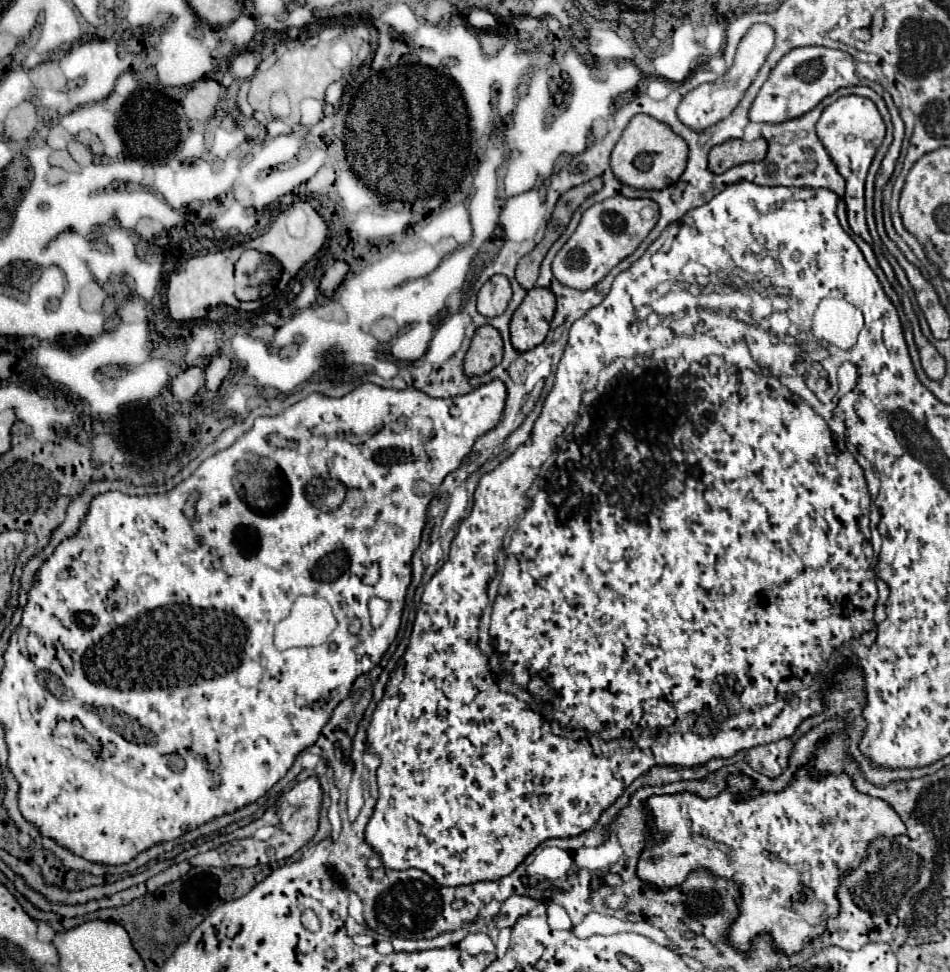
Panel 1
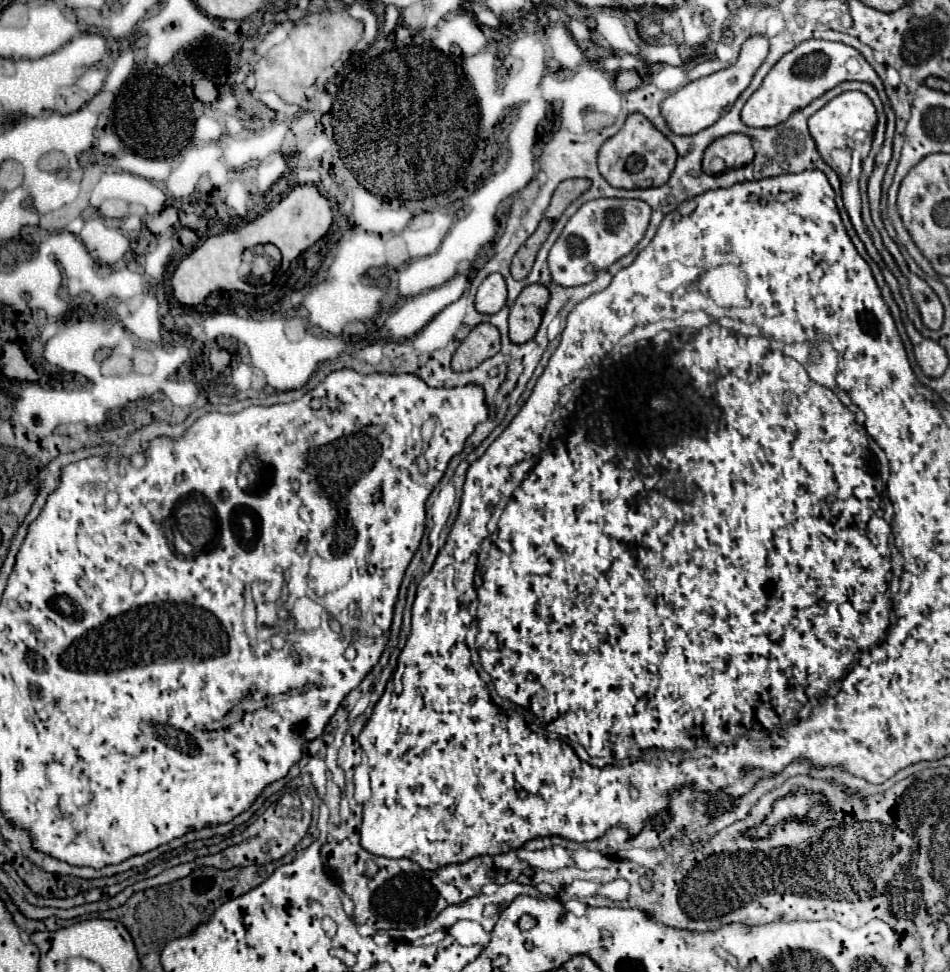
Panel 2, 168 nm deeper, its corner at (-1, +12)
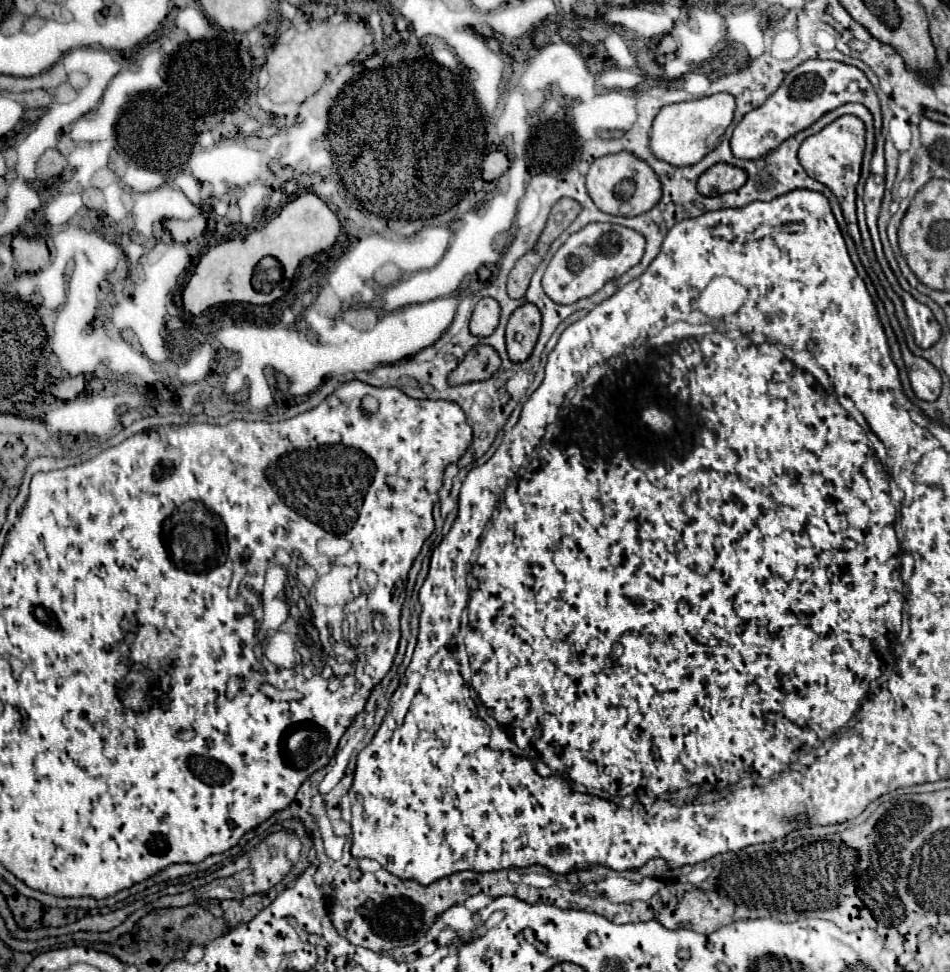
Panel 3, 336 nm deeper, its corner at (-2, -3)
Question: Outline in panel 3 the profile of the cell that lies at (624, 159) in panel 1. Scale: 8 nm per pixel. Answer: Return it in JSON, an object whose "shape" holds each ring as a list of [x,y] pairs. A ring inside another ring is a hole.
{"shape":[[[621,151],[621,153],[615,153],[615,155],[605,155],[591,165],[591,169],[587,173],[587,191],[589,191],[591,199],[595,201],[595,205],[605,213],[611,213],[611,215],[639,215],[643,211],[649,211],[651,207],[655,207],[655,203],[659,203],[659,199],[663,195],[663,185],[659,181],[659,175],[643,159],[635,157],[629,151]],[[623,179],[635,181],[635,193],[629,201],[619,201],[615,197],[615,185]]]}

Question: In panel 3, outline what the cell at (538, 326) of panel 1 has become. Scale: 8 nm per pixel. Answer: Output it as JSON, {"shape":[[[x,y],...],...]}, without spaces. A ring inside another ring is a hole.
{"shape":[[[525,303],[513,311],[507,323],[507,353],[511,361],[521,363],[531,355],[539,339],[541,319],[541,311],[533,303]]]}

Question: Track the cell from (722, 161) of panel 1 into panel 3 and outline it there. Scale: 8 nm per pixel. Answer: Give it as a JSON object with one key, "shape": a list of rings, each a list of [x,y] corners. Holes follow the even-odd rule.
{"shape":[[[715,163],[709,167],[697,181],[697,189],[701,195],[721,195],[727,191],[735,191],[743,187],[747,181],[747,173],[729,163]]]}

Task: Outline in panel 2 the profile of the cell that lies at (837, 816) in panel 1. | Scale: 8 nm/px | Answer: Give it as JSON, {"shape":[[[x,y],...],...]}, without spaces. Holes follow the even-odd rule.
{"shape":[[[798,792],[798,794],[792,794],[788,798],[782,798],[774,804],[772,814],[766,816],[766,820],[760,826],[748,830],[746,834],[752,838],[764,838],[784,818],[790,818],[790,816],[804,818],[808,814],[808,810],[812,808],[812,802],[820,802],[820,800],[824,800],[820,794],[808,794],[808,792]]]}

